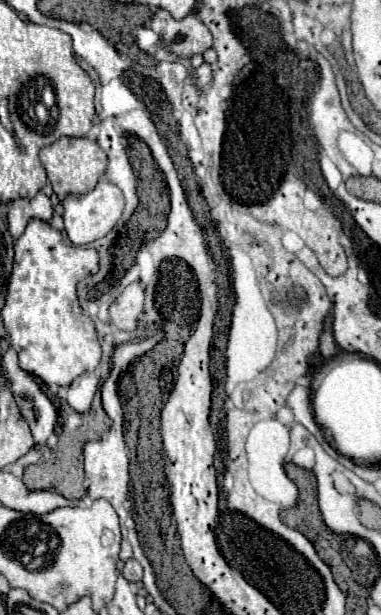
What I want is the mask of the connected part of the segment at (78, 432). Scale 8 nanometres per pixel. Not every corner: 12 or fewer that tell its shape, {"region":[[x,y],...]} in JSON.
{"region":[[96,398],[78,414],[60,408],[62,432],[48,460],[24,470],[30,490],[86,496],[82,448],[104,434]]}

